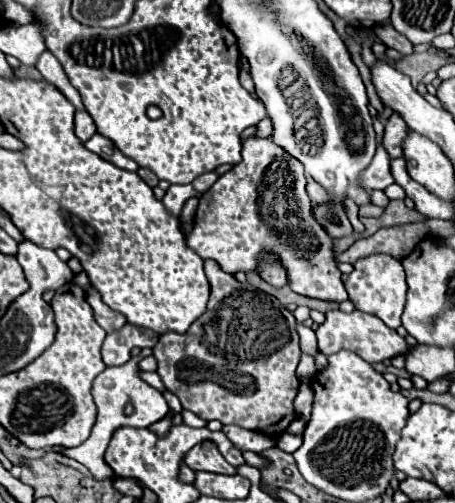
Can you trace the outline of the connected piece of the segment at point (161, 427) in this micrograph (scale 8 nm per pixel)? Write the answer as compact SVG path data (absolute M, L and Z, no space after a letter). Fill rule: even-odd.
M169 414L160 421L149 426L148 429L156 433L159 437L164 437L172 426L172 417L173 414Z

